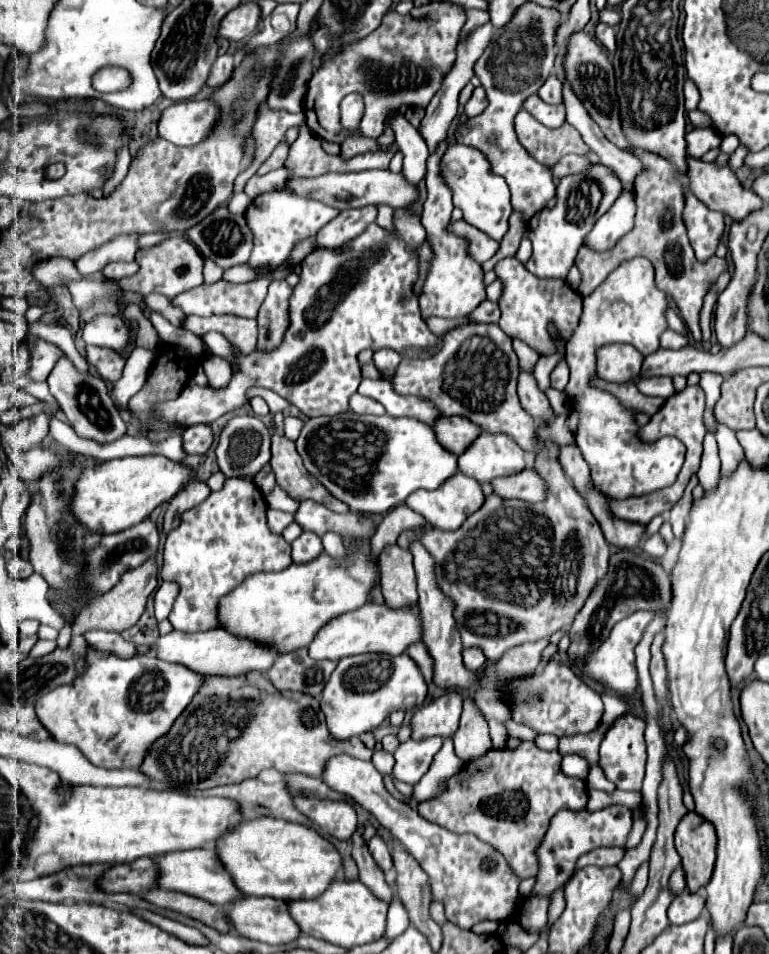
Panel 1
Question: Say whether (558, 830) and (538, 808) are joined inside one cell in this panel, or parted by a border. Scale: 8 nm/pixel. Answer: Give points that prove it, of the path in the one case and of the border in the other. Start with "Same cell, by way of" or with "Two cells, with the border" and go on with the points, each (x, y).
Two cells, with the border (535, 877), (538, 875), (539, 870), (539, 862), (535, 851), (540, 842), (543, 841), (552, 816), (561, 809), (575, 811), (586, 809)

